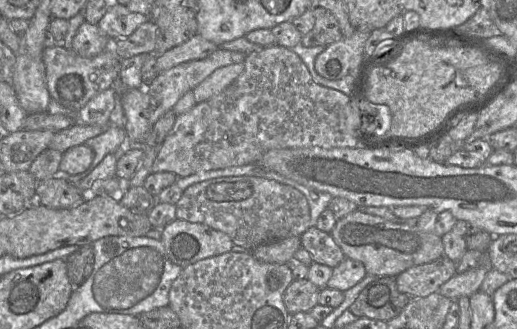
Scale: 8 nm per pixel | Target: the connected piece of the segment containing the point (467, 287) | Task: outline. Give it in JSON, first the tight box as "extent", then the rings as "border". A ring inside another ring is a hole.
{"extent":[439,262,493,301],"border":[[[488,262],[485,266],[479,266],[471,270],[456,273],[446,283],[439,292],[452,301],[457,301],[460,297],[470,297],[475,292],[481,290],[481,285],[489,269],[493,268]]]}

